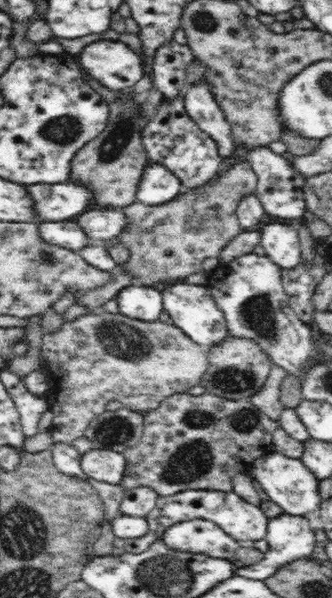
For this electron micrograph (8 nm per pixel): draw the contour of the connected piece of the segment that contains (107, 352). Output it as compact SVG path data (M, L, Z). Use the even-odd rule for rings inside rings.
M101 310L82 315L73 321L64 321L54 333L45 332L38 354L38 369L44 374L49 386L44 397L50 401L49 410L53 412L52 424L48 428L53 442L72 445L76 439L84 437L85 428L92 419L105 411L105 405L110 400L118 400L132 411L148 412L158 408L167 396L188 391L199 384L210 366L208 351L208 348L192 342L174 324L160 319L145 323L120 313L109 314Z

